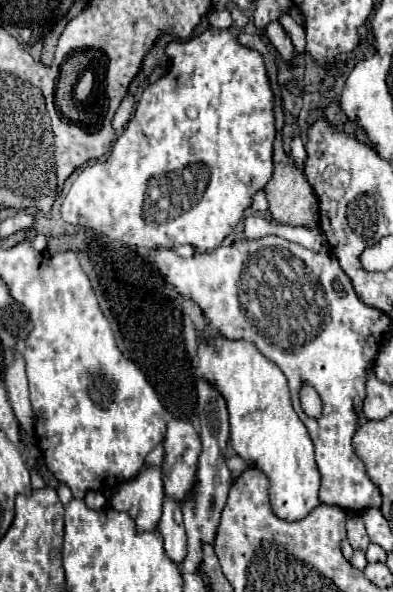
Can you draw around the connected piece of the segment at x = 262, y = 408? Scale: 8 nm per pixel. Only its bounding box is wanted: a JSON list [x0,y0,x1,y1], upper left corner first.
[197,336,321,520]

